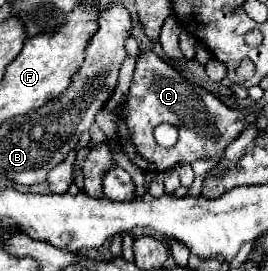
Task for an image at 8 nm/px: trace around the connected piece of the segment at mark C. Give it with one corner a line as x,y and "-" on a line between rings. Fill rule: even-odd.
151,51
139,55
127,107
117,117
121,149
127,153
133,165
151,173
173,169
177,163
191,163
213,157
221,159
225,147
231,145
245,127
247,121
241,111
229,109
207,89
189,83
169,63
-
161,123
169,123
179,129
179,139
171,149
159,147
153,139
153,129

